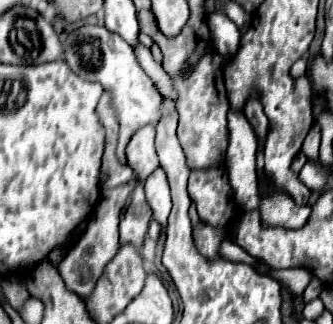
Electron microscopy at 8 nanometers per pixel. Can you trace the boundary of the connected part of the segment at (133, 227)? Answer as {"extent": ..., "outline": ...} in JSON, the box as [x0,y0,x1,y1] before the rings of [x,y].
{"extent":[119,180,151,249],"outline":[[[140,180],[131,193],[129,205],[123,209],[121,225],[119,225],[119,243],[121,245],[131,243],[133,247],[141,249],[149,221],[151,221],[151,207],[145,199],[143,181]]]}

